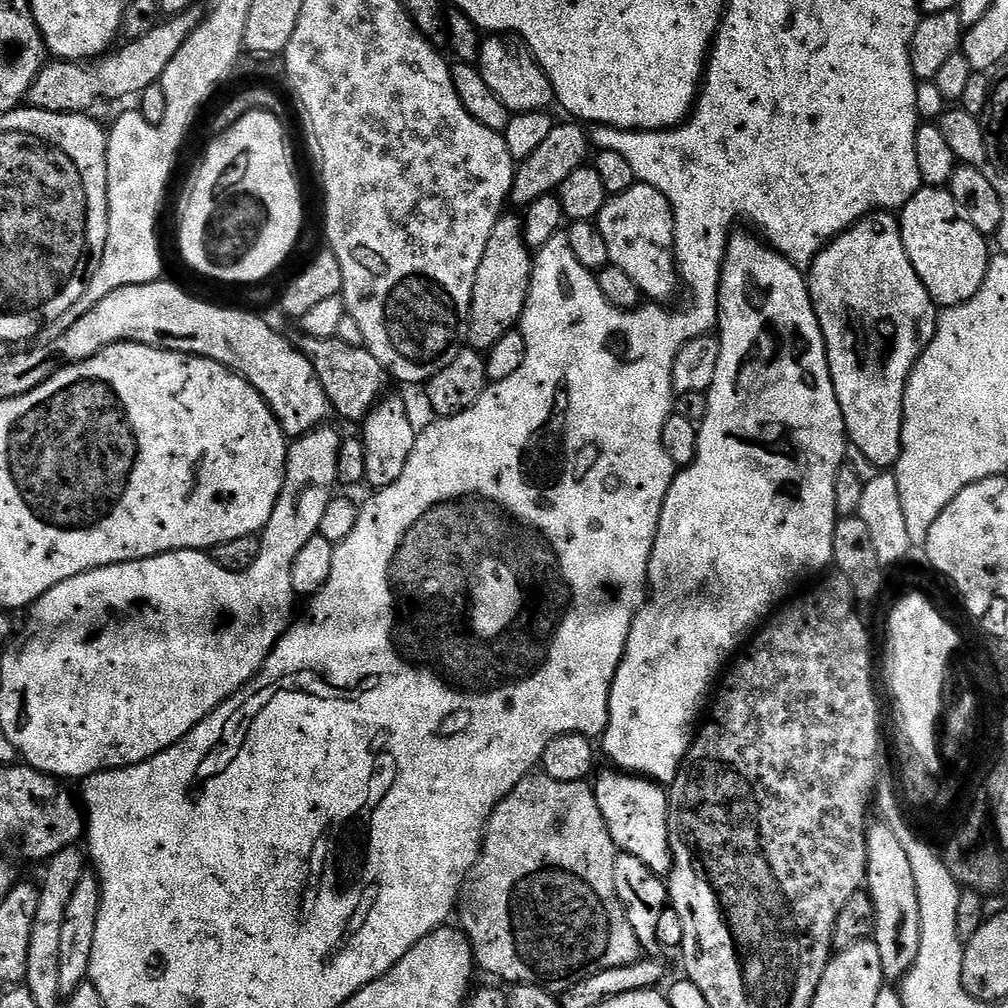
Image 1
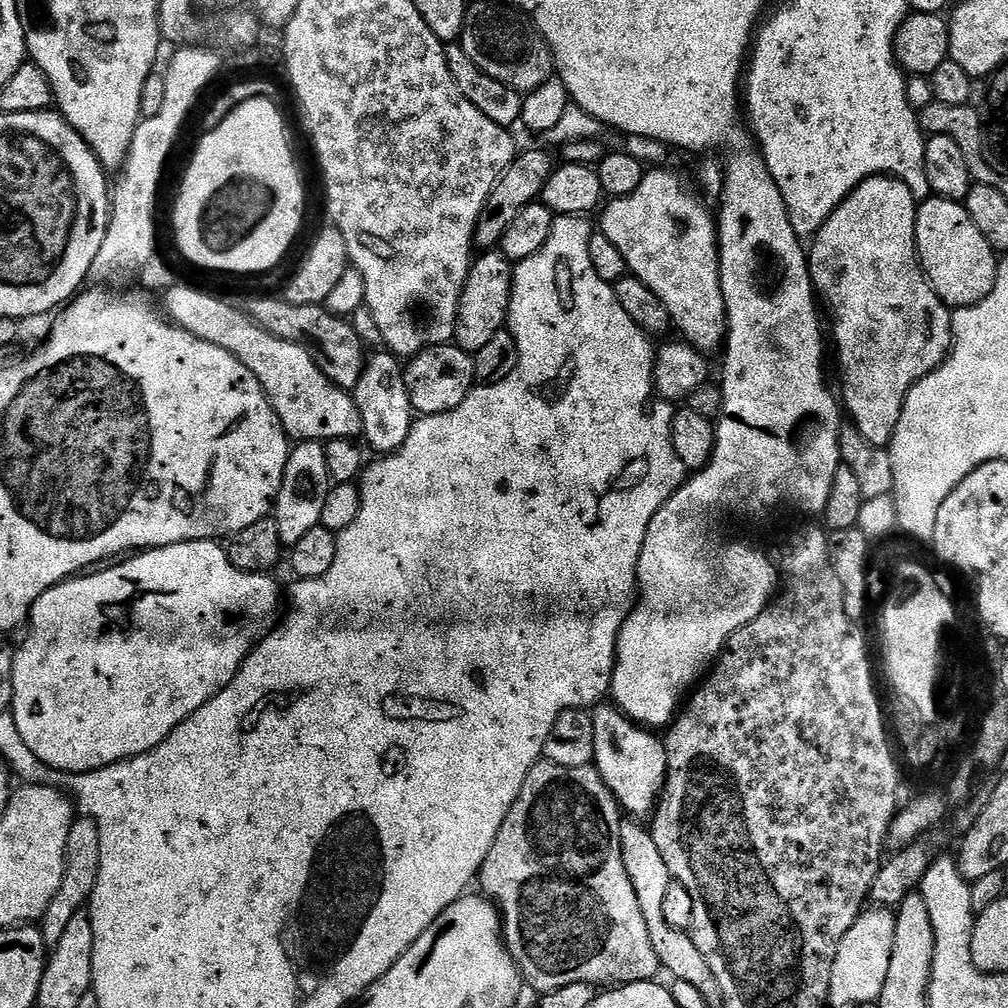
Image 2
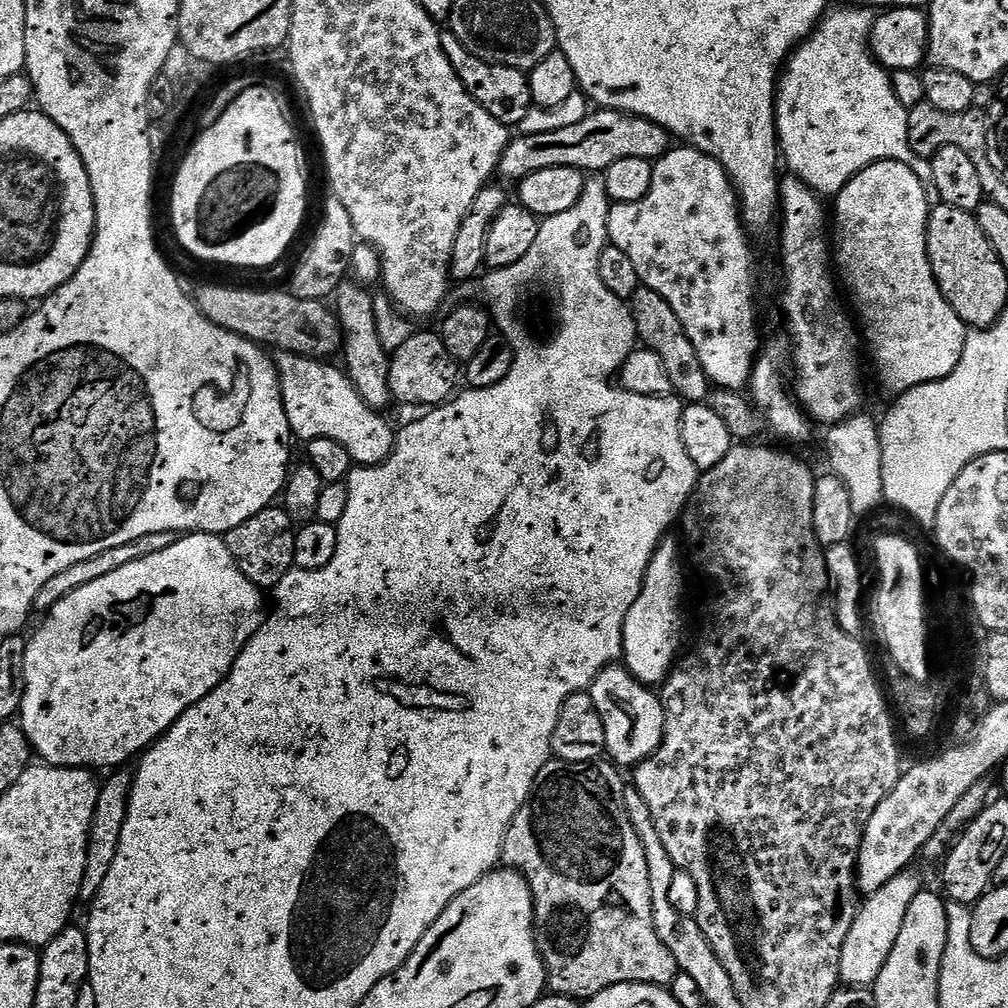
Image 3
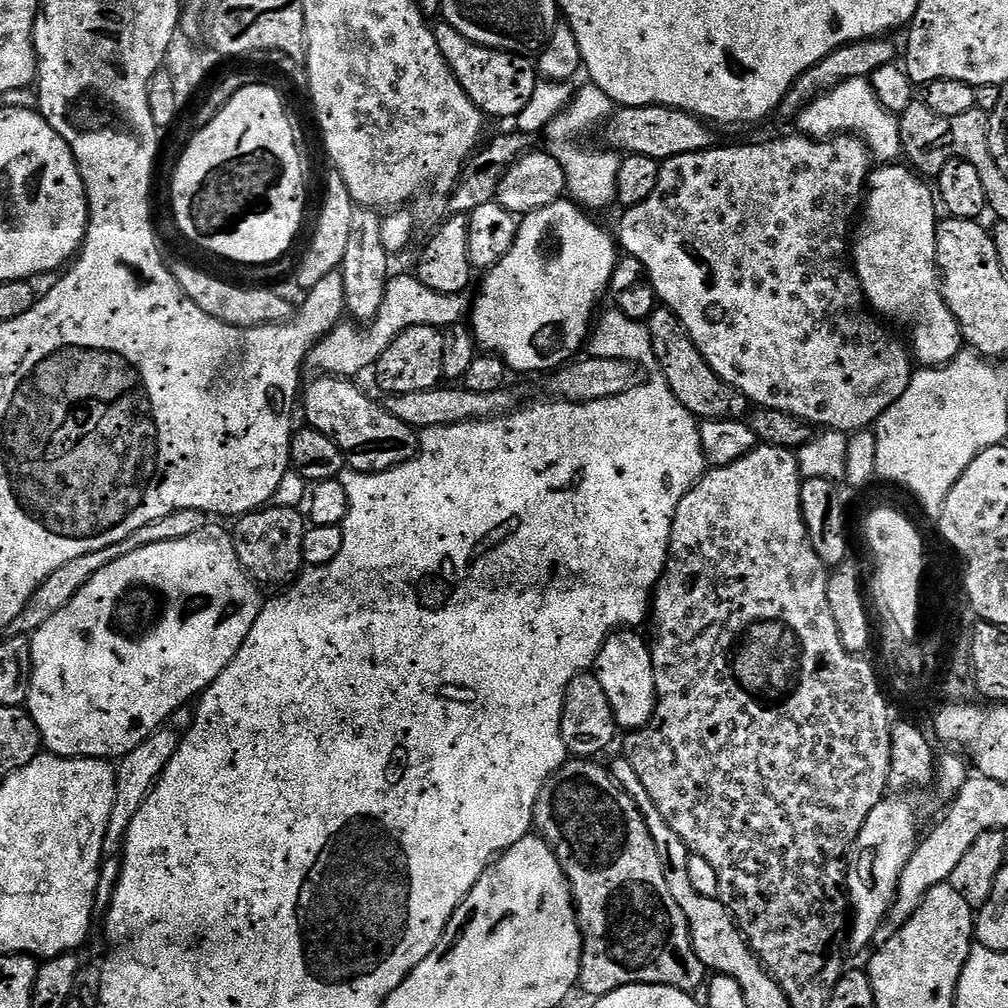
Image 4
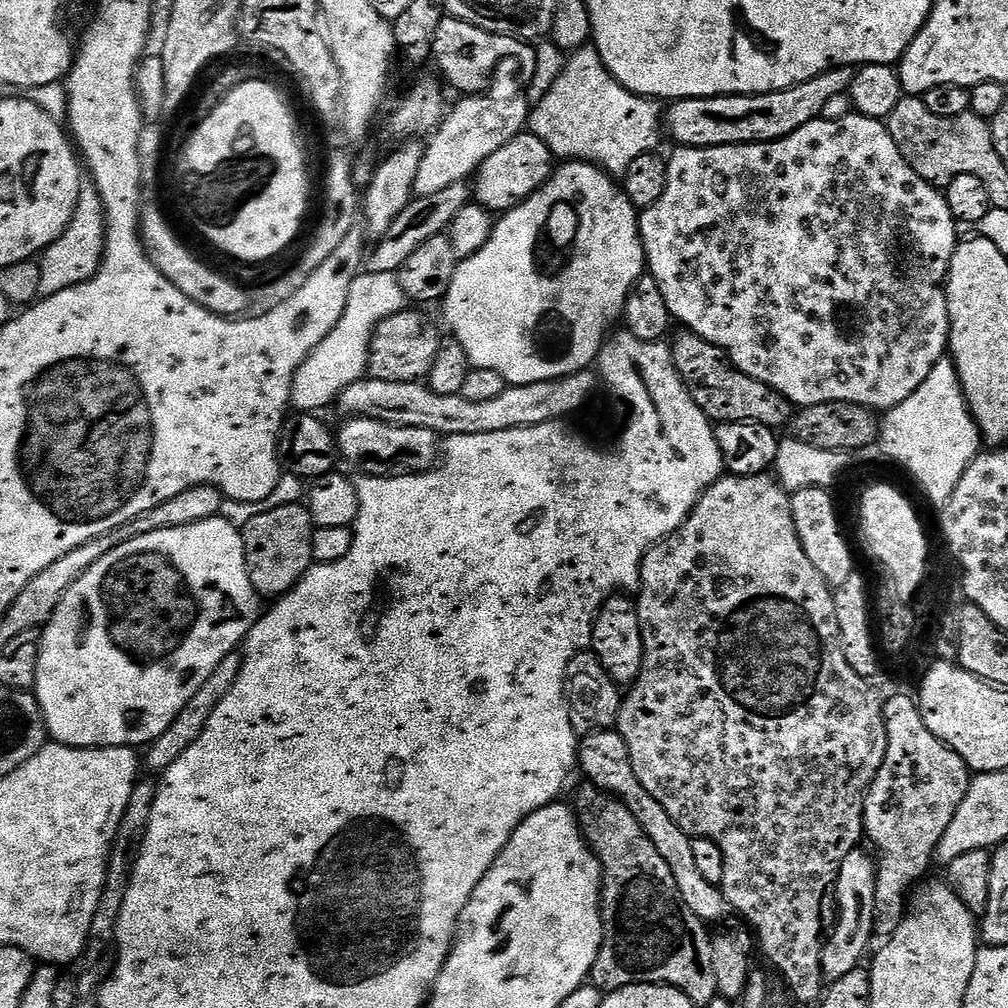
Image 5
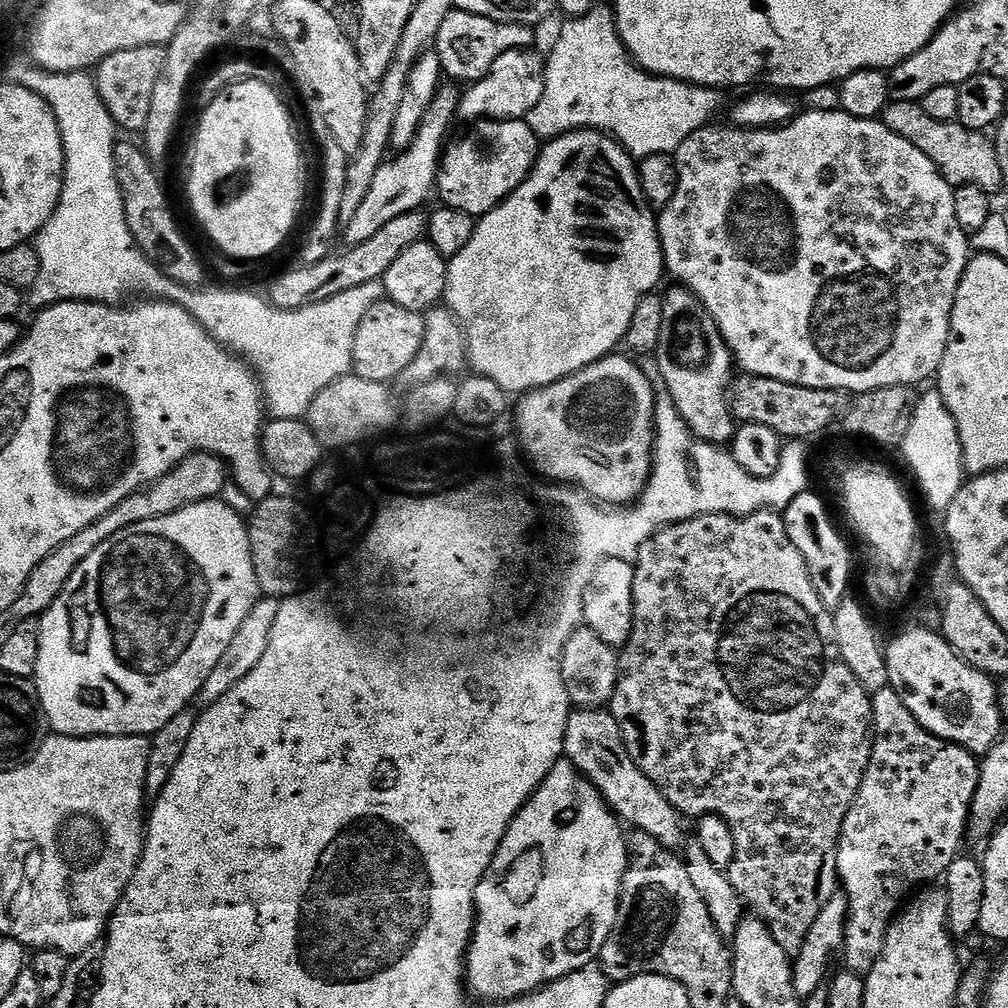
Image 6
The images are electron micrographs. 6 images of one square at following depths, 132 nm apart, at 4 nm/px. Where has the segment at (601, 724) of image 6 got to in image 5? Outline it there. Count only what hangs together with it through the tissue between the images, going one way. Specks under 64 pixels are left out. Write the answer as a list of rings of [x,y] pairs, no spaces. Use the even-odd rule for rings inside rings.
[[[605,730],[587,733],[578,744],[578,768],[579,771],[584,771],[583,779],[587,783],[618,797],[628,807],[630,814],[638,818],[642,830],[648,835],[650,842],[654,842],[654,850],[658,850],[658,854],[666,858],[666,866],[670,866],[670,874],[674,874],[674,882],[678,882],[682,902],[686,902],[686,906],[694,910],[698,919],[713,922],[712,920],[724,920],[730,916],[728,899],[723,891],[717,885],[706,882],[706,878],[702,878],[702,873],[698,870],[693,837],[686,835],[682,826],[678,826],[678,822],[674,822],[674,818],[670,818],[670,814],[666,814],[666,810],[662,810],[662,806],[658,806],[658,802],[654,802],[654,798],[646,794],[646,786],[638,782],[634,766],[630,766],[630,750],[619,732]]]

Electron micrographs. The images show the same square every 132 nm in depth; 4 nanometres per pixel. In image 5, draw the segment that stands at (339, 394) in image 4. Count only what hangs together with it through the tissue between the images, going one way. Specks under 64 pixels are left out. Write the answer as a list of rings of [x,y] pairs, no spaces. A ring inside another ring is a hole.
[[[354,416],[345,419],[345,424],[338,428],[338,452],[348,464],[353,464],[357,473],[365,476],[399,476],[429,472],[438,463],[438,437],[434,430],[422,430],[414,426],[394,426],[386,422],[371,420],[365,416]]]

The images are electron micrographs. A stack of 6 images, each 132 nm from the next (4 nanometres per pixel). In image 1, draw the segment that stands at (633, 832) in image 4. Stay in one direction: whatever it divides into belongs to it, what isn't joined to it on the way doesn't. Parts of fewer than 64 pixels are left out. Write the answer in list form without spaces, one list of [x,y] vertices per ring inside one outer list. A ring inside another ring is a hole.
[[[529,774],[526,778],[522,778],[522,782],[518,782],[518,786],[514,786],[514,790],[510,790],[510,794],[506,794],[506,798],[502,798],[502,802],[492,811],[492,816],[488,820],[488,826],[484,830],[484,843],[480,846],[480,857],[476,860],[476,865],[472,867],[471,872],[464,877],[464,884],[460,888],[460,899],[458,901],[458,916],[460,912],[459,927],[467,936],[470,946],[472,947],[472,959],[475,967],[480,968],[484,972],[489,972],[492,976],[497,976],[500,980],[505,980],[508,986],[517,984],[539,984],[541,986],[553,986],[552,984],[560,984],[559,986],[567,986],[578,982],[582,978],[586,978],[590,974],[598,974],[606,970],[614,970],[614,966],[626,966],[632,964],[635,960],[641,959],[642,949],[638,938],[634,934],[634,926],[630,926],[630,918],[626,918],[626,910],[622,906],[622,902],[618,898],[618,890],[614,886],[614,862],[618,855],[616,843],[610,838],[610,830],[606,830],[606,818],[602,818],[602,810],[598,810],[598,802],[596,801],[596,793],[591,783],[575,780],[574,782],[558,782],[554,778],[543,774]]]

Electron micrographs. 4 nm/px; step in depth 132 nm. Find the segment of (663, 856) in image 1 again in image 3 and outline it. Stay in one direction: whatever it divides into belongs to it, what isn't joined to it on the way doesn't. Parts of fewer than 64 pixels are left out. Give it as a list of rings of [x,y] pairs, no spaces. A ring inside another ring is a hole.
[[[620,662],[603,668],[594,678],[590,695],[599,708],[606,730],[606,756],[621,769],[635,769],[636,765],[649,760],[660,748],[664,737],[664,701],[652,692],[655,691],[640,680],[635,680]]]

